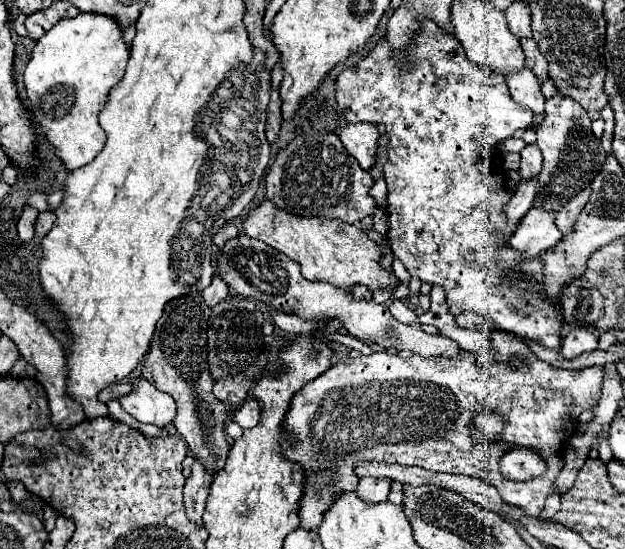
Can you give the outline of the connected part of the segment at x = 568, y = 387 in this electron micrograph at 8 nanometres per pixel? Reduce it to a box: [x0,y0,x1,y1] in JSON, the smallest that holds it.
[282,331,604,531]

